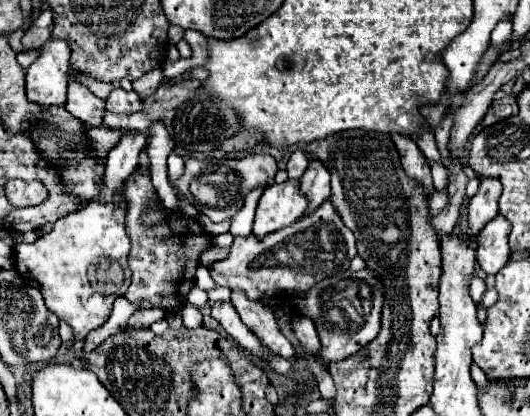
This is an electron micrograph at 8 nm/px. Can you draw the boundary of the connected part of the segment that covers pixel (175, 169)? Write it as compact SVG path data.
M175 153L169 155L169 183L175 189L175 181L183 175L183 159Z

